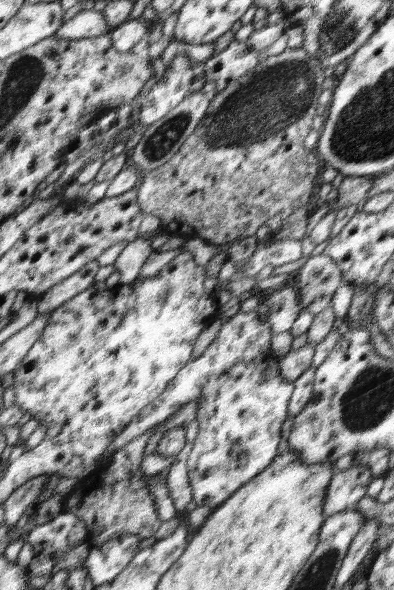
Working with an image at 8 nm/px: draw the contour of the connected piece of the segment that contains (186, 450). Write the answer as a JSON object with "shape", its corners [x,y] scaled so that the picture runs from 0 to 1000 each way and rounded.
{"shape":[[[477,747],[472,756],[452,766],[429,795],[421,797],[431,802],[421,812],[431,844],[437,844],[454,871],[472,864],[482,849],[490,849],[487,827],[475,802],[475,776],[487,761],[490,749]]]}

